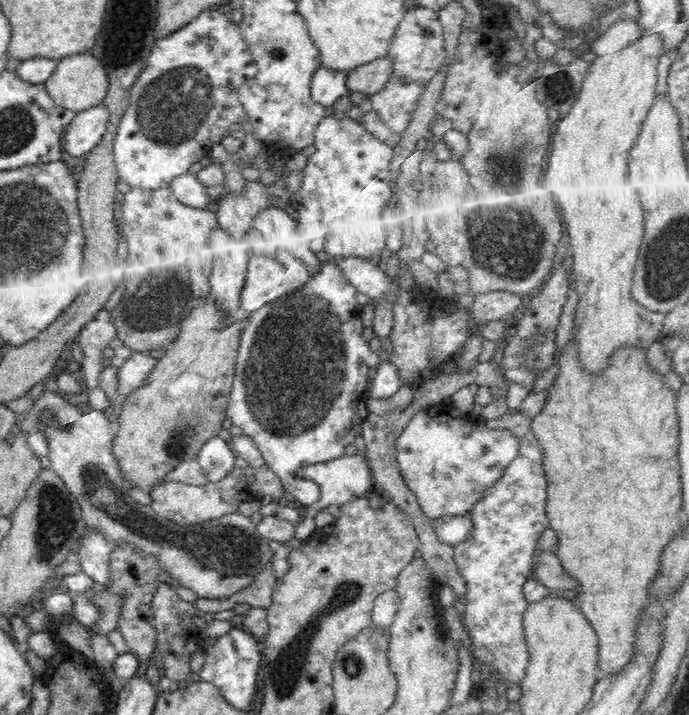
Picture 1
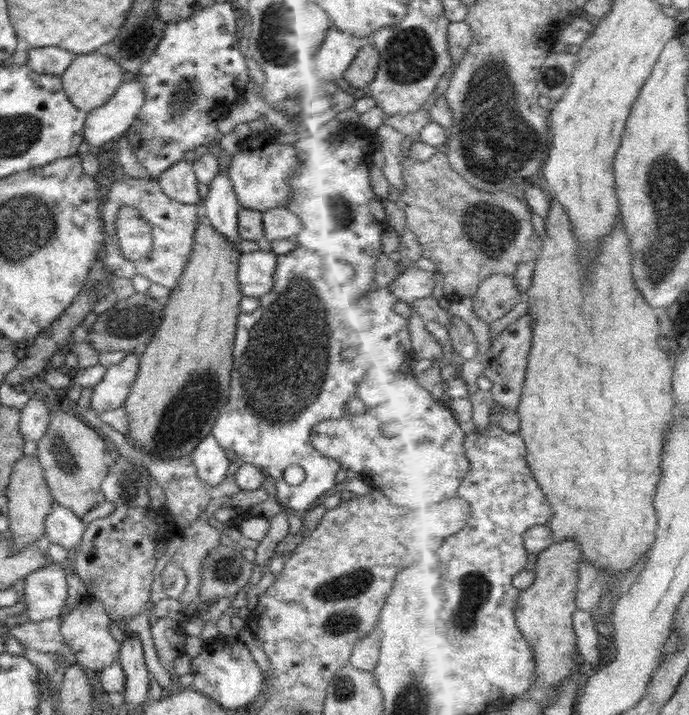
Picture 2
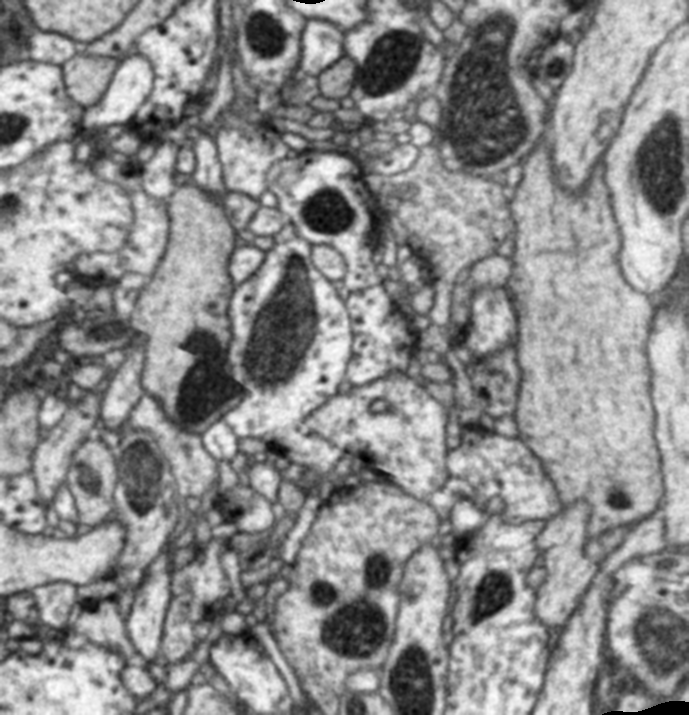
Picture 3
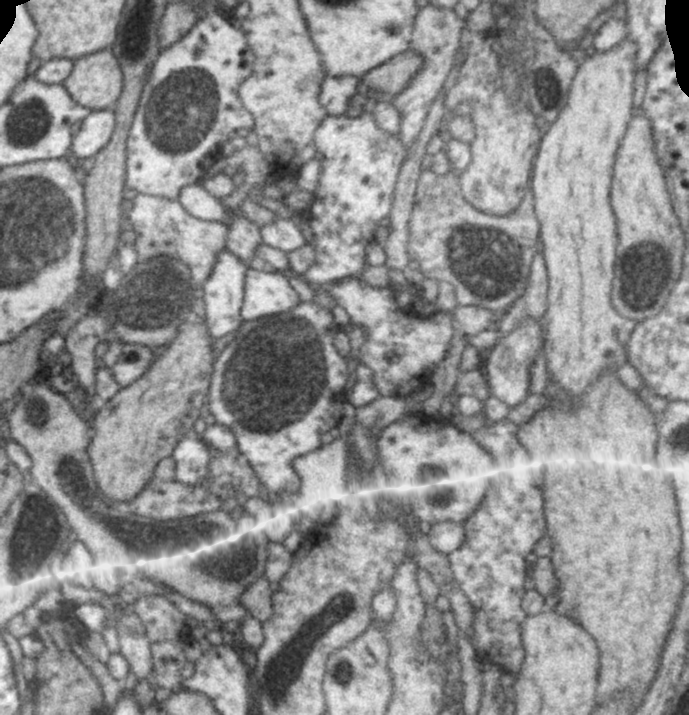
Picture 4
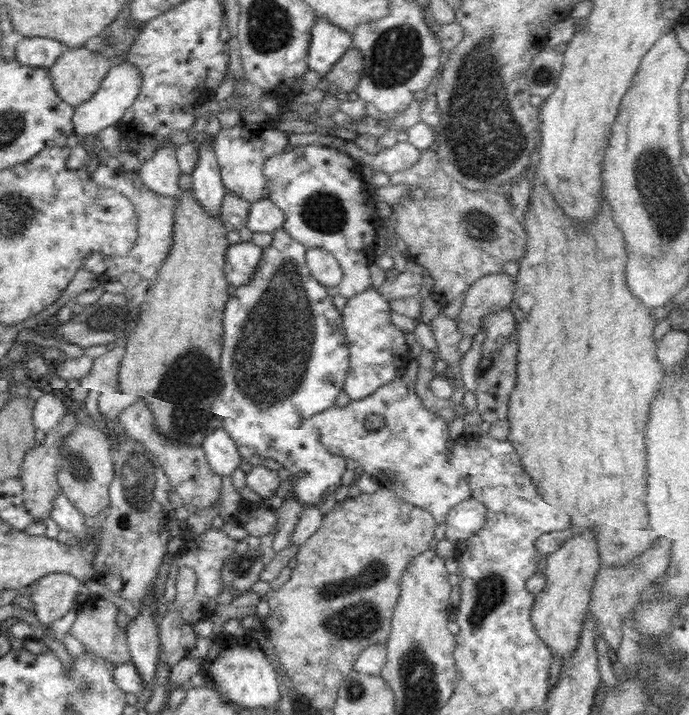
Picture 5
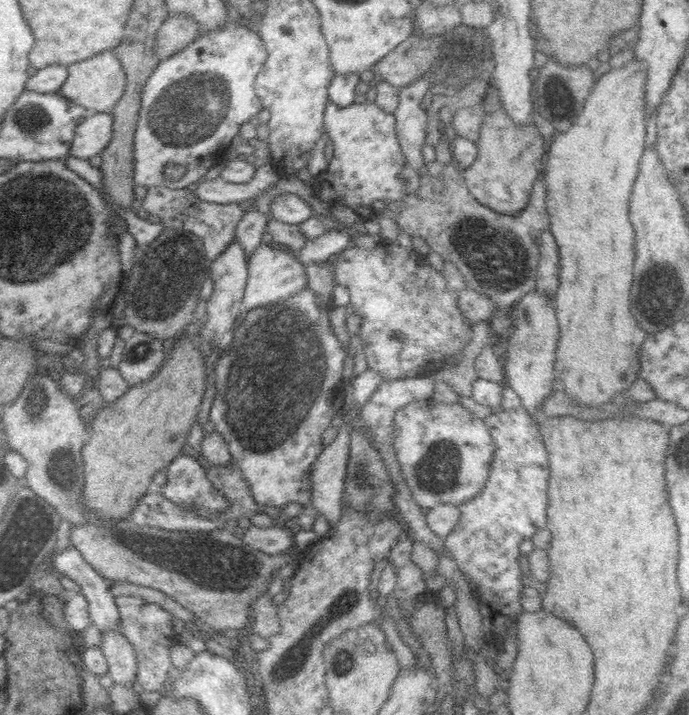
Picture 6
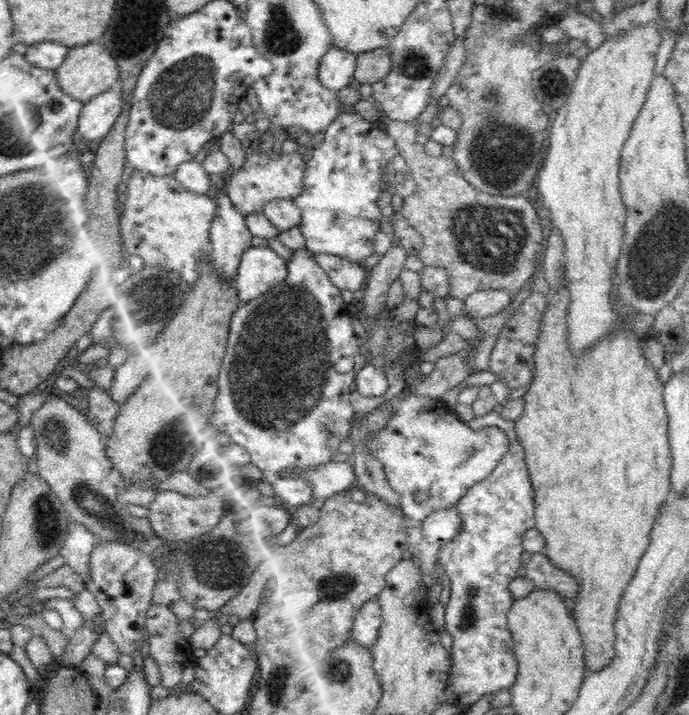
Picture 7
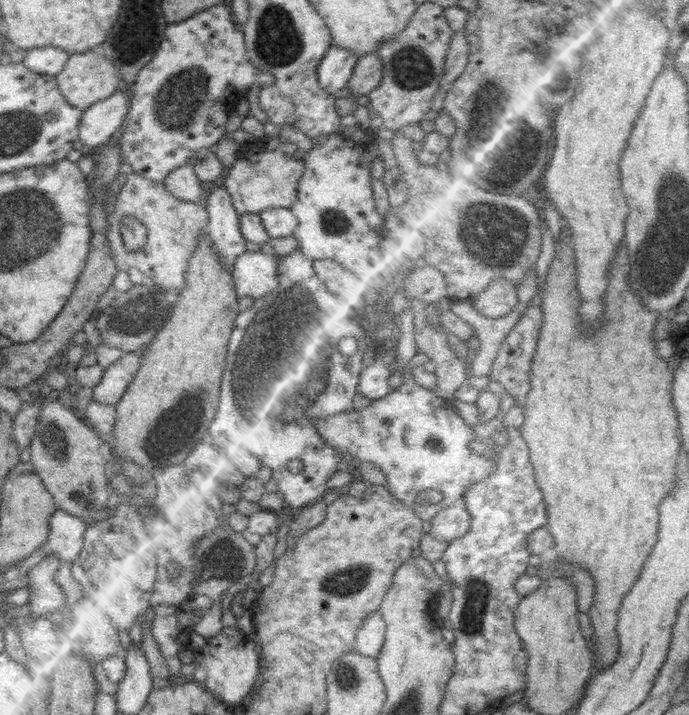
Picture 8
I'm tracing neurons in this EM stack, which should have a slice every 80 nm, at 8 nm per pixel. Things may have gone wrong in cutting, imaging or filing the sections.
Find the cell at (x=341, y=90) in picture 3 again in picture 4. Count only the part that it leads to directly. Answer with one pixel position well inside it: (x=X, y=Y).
(x=390, y=79)

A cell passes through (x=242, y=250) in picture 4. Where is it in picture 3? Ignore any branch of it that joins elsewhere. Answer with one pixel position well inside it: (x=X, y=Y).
(x=246, y=151)

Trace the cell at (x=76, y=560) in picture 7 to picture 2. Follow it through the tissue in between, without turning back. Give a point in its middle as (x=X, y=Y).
(x=64, y=528)

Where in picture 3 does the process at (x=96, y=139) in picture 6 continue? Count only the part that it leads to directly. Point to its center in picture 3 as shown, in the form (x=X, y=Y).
(x=132, y=82)

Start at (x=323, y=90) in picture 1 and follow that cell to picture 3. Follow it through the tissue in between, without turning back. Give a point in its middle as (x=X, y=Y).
(x=322, y=44)

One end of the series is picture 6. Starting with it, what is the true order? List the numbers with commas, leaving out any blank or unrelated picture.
6, 4, 1, 7, 8, 2, 5, 3

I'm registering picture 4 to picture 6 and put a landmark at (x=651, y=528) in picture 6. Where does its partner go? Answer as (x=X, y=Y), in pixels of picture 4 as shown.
(x=651, y=523)

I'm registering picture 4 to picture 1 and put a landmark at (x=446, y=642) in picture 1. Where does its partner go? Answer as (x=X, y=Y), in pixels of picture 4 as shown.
(x=441, y=652)

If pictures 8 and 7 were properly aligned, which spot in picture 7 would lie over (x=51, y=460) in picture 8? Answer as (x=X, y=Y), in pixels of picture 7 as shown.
(x=56, y=462)

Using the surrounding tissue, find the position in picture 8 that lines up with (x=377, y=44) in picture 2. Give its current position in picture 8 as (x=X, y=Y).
(x=375, y=52)

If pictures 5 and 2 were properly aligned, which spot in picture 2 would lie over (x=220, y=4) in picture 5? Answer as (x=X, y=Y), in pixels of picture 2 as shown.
(x=232, y=12)

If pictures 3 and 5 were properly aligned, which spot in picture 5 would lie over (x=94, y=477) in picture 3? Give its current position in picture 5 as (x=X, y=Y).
(x=89, y=474)

